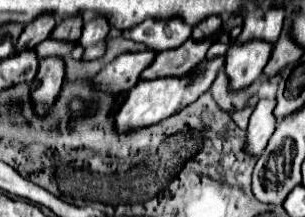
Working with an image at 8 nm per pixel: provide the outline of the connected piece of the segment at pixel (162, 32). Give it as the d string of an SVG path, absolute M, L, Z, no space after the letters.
M171 18L171 20L145 20L143 24L125 30L125 32L117 32L111 30L109 36L125 36L131 38L135 42L145 44L147 48L161 52L161 50L171 50L177 48L179 44L183 44L185 40L191 38L191 26L185 24L179 18Z

